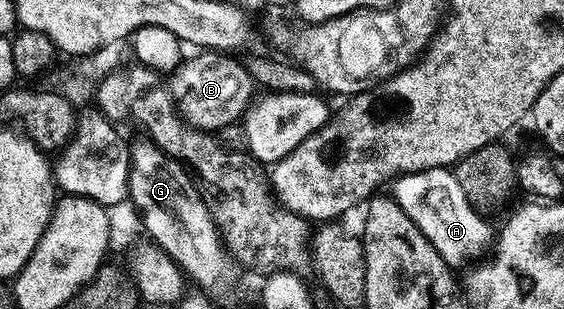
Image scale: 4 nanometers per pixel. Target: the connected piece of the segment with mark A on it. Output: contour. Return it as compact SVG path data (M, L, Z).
M450 168L405 173L394 178L394 185L393 198L447 265L465 257L478 258L490 239L492 242L493 229L487 226L486 216L469 203Z

